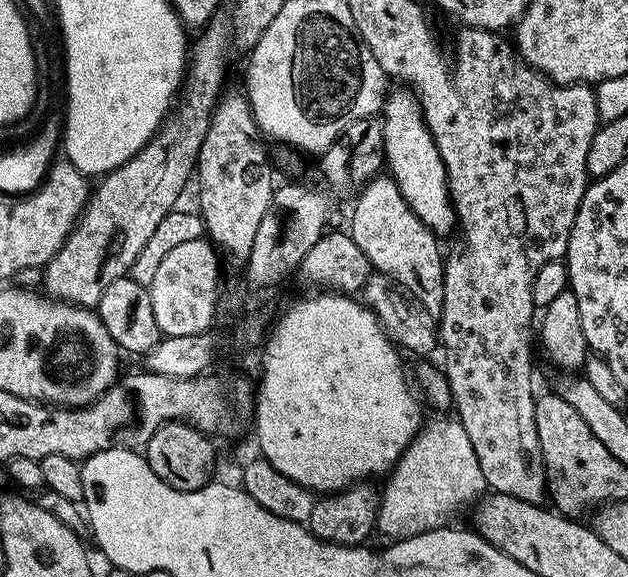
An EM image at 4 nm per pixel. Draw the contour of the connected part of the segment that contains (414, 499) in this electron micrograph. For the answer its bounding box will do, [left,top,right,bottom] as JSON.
[376,420,488,542]

